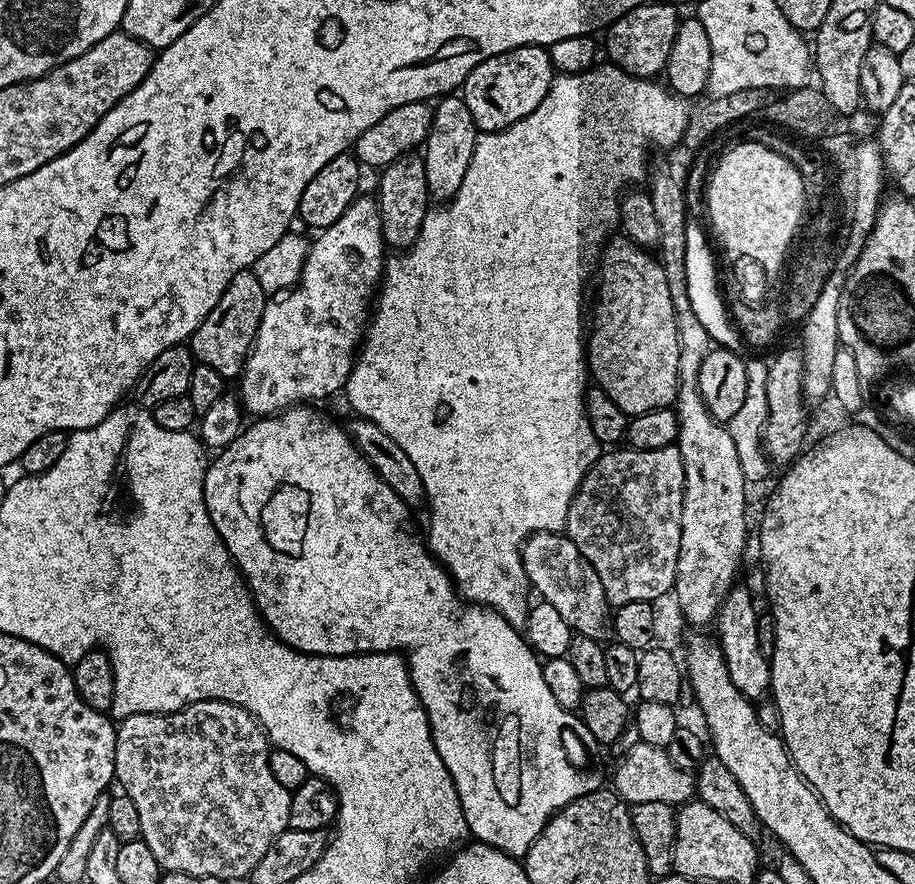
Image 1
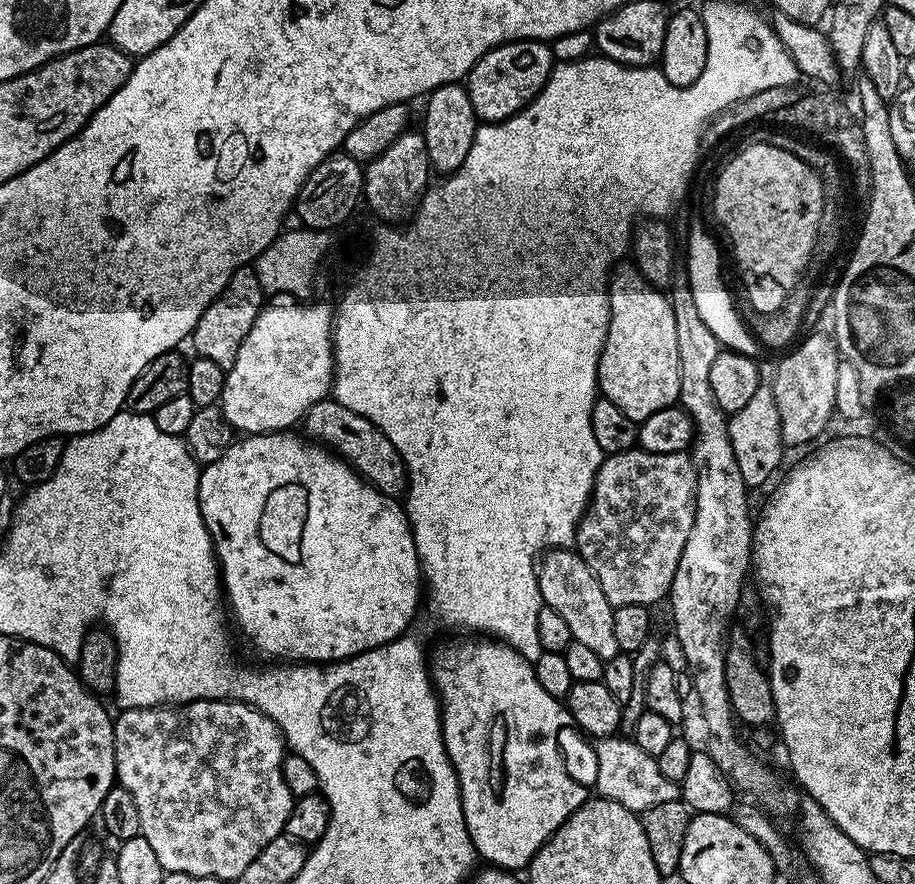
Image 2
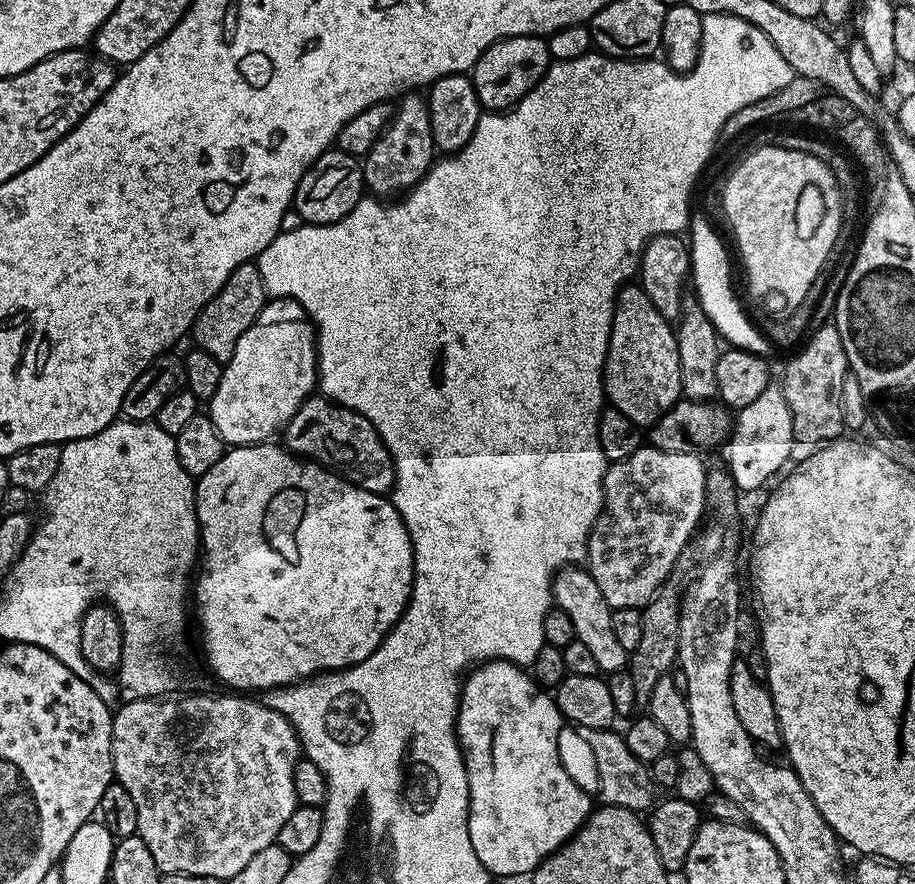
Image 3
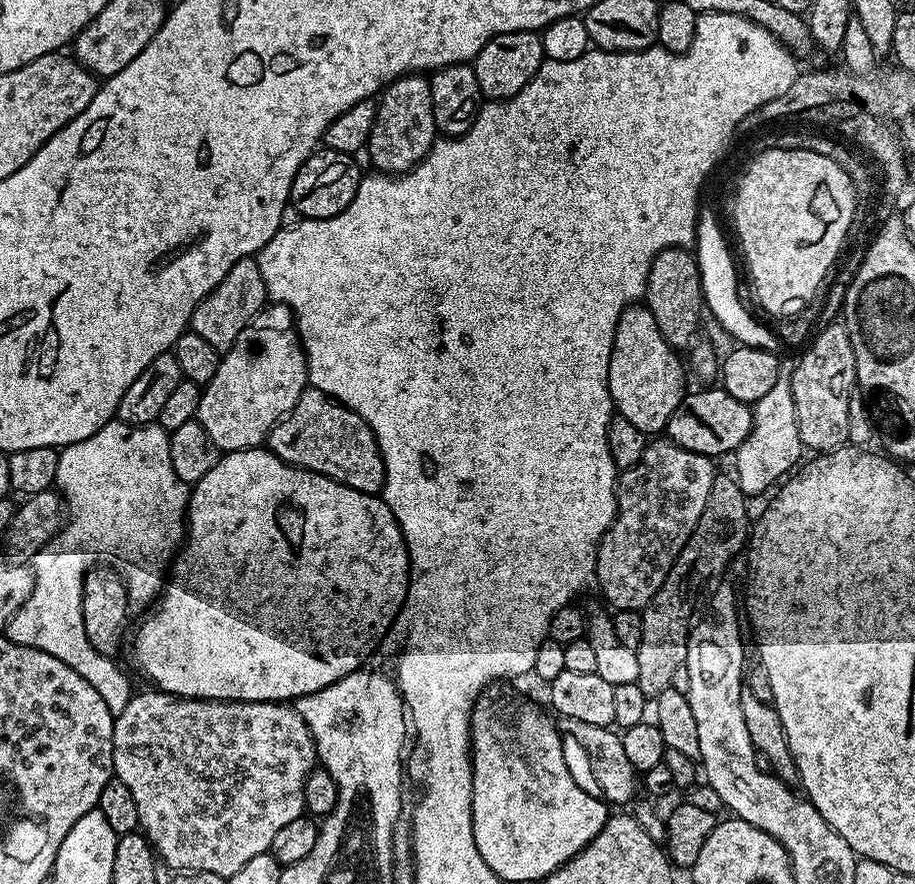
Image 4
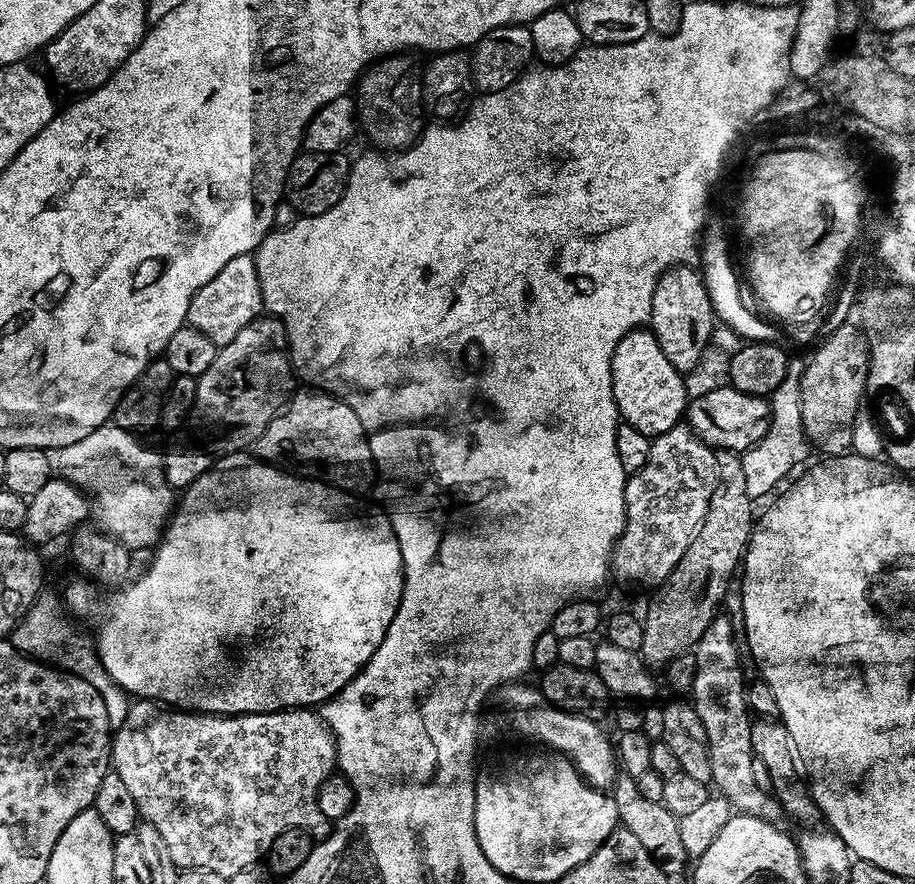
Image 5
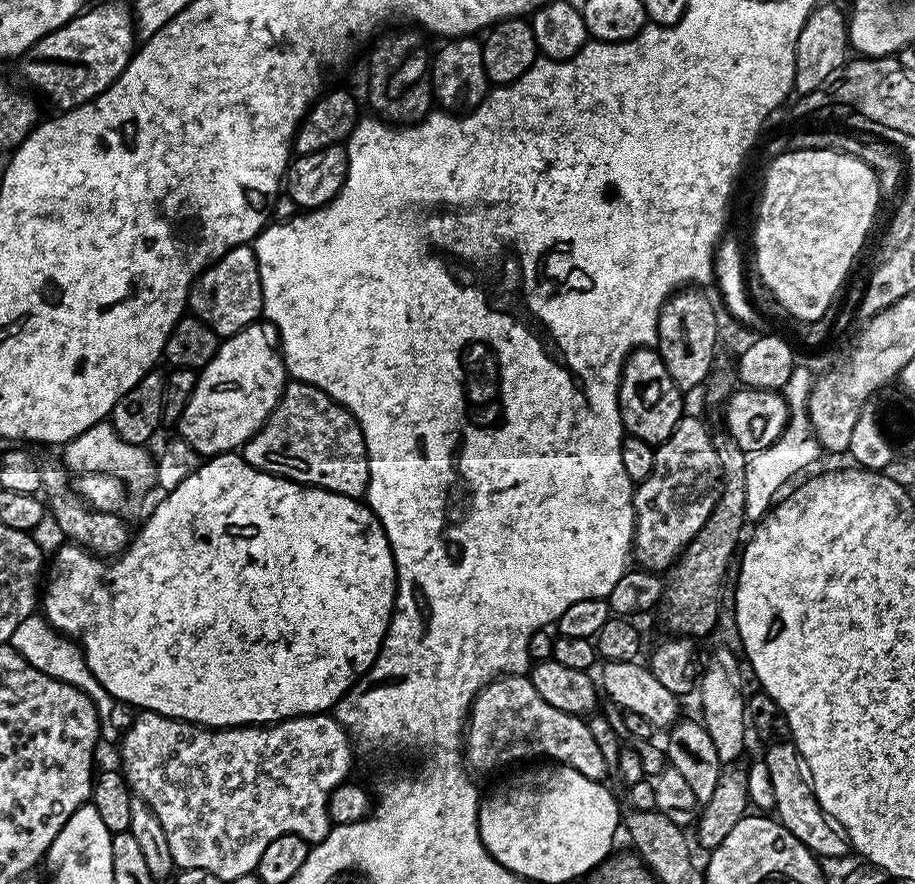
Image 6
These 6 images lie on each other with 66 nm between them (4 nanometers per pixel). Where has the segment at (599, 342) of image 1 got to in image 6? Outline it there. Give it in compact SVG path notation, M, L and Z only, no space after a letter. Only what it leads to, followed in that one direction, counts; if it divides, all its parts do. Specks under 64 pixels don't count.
M651 347L635 349L620 370L620 422L625 433L653 446L666 442L685 411L680 396L682 390L670 378L659 351Z

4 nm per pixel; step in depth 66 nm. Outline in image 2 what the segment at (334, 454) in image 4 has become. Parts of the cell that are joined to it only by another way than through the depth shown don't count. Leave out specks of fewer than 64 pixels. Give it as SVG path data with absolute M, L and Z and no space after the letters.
M325 398L310 406L302 421L302 432L307 439L319 442L323 447L335 452L363 480L374 485L382 494L393 498L405 495L408 471L398 450L394 450L394 442L390 442L390 438L386 438L386 434L382 434L378 426L362 418L362 414L354 414L354 410L346 410L346 406L342 406L334 398Z

